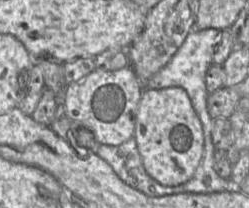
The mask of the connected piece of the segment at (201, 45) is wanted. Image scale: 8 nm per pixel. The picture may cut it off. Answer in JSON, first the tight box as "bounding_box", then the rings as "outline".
{"bounding_box":[147,28,222,155],"outline":[[[208,28],[203,30],[191,30],[185,38],[183,44],[179,47],[171,60],[160,69],[148,82],[147,88],[162,89],[172,86],[183,88],[197,113],[203,128],[203,135],[206,144],[206,154],[213,155],[216,151],[212,142],[213,118],[209,115],[207,109],[207,97],[209,93],[206,89],[205,77],[209,66],[213,63],[212,57],[214,47],[222,30]]]}

